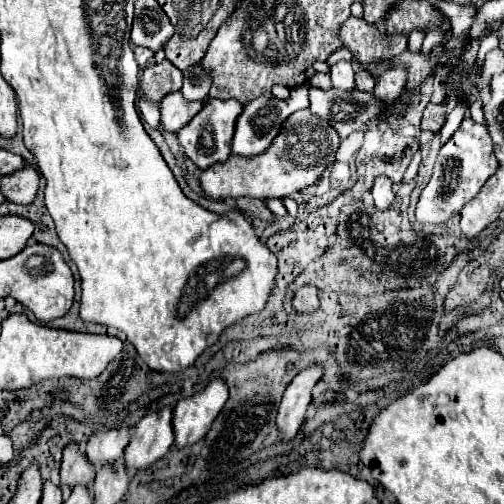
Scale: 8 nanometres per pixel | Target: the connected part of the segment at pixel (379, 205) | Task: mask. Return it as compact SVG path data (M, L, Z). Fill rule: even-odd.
M384 175L376 177L374 179L374 185L372 185L372 197L374 197L374 203L376 203L376 209L388 209L390 203L394 201L394 189L392 189L392 181Z

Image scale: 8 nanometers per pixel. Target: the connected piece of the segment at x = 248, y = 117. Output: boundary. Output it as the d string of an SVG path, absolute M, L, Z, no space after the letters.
M308 85L294 87L286 101L276 99L276 97L258 97L258 99L246 103L242 113L236 119L232 153L242 155L242 157L250 157L250 155L258 155L258 153L266 151L266 147L270 147L270 141L274 139L274 135L278 135L278 131L282 127L282 121L286 121L286 117L290 117L294 111L298 111L302 107L308 107Z

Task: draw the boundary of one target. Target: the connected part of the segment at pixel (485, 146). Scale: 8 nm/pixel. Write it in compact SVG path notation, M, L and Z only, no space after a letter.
M468 115L456 129L456 133L442 145L436 163L434 173L426 189L422 191L422 197L416 207L416 219L426 225L442 225L446 223L454 213L460 213L460 207L464 207L466 201L474 199L474 195L480 191L482 183L494 171L498 169L498 161L494 159L494 145L484 125L474 123Z

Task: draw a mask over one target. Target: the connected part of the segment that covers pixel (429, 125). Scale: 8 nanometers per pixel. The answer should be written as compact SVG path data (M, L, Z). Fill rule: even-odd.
M446 101L428 103L428 107L424 109L424 117L422 117L422 129L438 133L444 125L444 115L446 115Z

